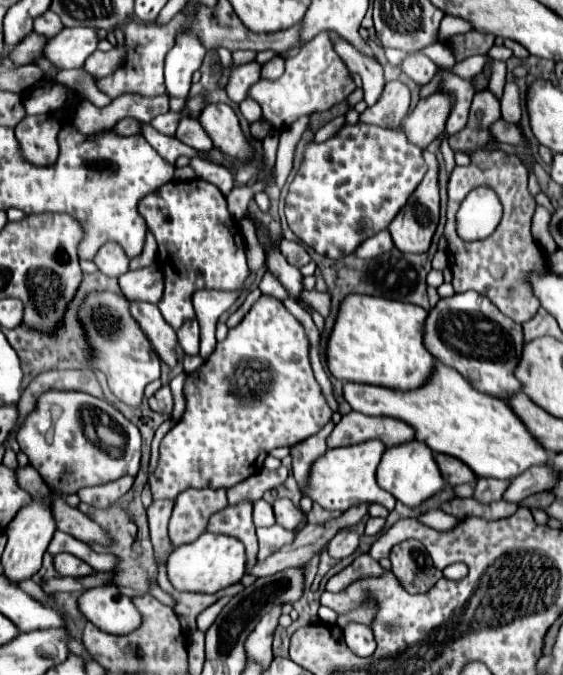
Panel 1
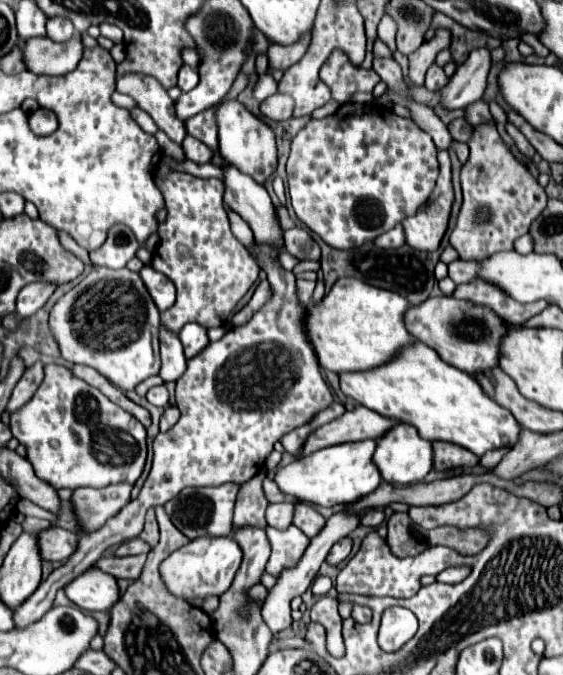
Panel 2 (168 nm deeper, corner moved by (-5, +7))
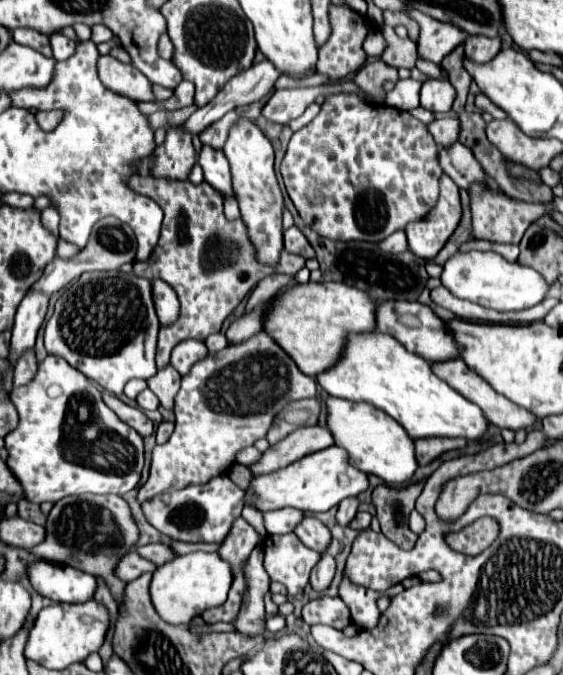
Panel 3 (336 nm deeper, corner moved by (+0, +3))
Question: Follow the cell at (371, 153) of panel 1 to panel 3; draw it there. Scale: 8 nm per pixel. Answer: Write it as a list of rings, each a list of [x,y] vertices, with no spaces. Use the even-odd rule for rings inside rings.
[[[355,94],[327,96],[319,116],[291,136],[281,162],[285,190],[303,222],[319,236],[337,242],[381,242],[409,222],[421,220],[437,202],[441,174],[437,144],[423,122],[405,110],[369,104]]]

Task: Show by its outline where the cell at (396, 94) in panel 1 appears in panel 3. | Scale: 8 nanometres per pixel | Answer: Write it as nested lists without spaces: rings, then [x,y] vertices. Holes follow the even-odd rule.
[[[407,8],[405,14],[421,26],[421,38],[417,42],[417,58],[441,64],[441,60],[457,46],[465,42],[465,32],[453,28],[453,24],[441,24],[413,8]]]

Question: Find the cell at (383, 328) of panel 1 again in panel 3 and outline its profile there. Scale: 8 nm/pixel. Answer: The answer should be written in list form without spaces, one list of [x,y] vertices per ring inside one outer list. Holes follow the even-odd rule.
[[[341,282],[293,284],[273,296],[265,330],[289,352],[303,374],[315,378],[341,360],[349,334],[369,334],[377,330],[377,304],[367,292]]]

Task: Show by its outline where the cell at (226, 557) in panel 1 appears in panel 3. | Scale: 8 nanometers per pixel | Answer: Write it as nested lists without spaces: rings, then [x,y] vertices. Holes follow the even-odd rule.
[[[191,552],[185,556],[175,556],[171,562],[165,562],[153,572],[151,580],[151,600],[169,624],[189,624],[193,616],[199,616],[203,610],[219,606],[227,600],[227,592],[233,582],[233,570],[227,560],[221,560],[217,552]]]

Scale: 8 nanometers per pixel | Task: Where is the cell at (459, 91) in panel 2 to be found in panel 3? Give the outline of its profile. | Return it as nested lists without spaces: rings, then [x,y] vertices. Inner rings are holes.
[[[469,36],[465,40],[465,58],[477,64],[493,60],[493,56],[497,56],[499,50],[501,50],[501,38],[489,40],[485,36]]]

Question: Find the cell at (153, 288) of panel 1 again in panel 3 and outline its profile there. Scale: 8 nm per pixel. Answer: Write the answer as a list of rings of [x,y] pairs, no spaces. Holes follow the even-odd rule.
[[[153,280],[151,284],[153,284],[153,302],[155,302],[159,322],[171,324],[171,320],[177,318],[177,308],[179,308],[177,294],[163,280]]]

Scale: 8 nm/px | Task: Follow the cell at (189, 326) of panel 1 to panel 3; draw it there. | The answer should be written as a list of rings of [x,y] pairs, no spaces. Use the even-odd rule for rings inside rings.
[[[187,338],[181,344],[177,344],[171,352],[171,364],[179,370],[179,374],[189,372],[193,362],[199,362],[207,356],[207,346],[201,340],[195,338]]]

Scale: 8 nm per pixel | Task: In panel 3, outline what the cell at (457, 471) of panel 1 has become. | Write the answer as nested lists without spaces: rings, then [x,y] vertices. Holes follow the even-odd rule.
[[[433,438],[433,440],[417,440],[415,442],[415,452],[417,452],[417,462],[421,466],[427,466],[441,454],[449,450],[465,450],[467,442],[465,440],[445,440],[445,438]]]

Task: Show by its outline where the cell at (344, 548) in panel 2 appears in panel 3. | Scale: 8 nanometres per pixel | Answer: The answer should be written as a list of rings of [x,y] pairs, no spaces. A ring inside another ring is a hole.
[[[325,552],[321,554],[321,560],[315,564],[309,582],[315,590],[325,590],[331,584],[333,574],[335,574],[335,558]]]

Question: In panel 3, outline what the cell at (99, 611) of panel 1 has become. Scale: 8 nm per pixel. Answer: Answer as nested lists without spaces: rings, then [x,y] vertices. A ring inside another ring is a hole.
[[[39,560],[27,568],[27,574],[33,588],[53,602],[83,604],[97,592],[97,578],[71,566],[57,566]]]

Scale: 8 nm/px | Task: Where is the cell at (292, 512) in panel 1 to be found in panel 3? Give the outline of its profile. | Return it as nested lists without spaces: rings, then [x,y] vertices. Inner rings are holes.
[[[305,516],[297,524],[295,534],[299,536],[299,540],[305,546],[309,546],[311,550],[317,550],[317,552],[323,552],[331,542],[331,534],[329,534],[327,526],[323,522],[319,522],[315,516]]]

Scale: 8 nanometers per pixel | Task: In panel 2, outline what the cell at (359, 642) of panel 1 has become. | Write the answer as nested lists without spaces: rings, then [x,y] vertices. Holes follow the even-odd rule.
[[[356,604],[354,610],[352,610],[352,618],[354,618],[358,624],[366,624],[366,622],[372,620],[372,612],[370,612],[370,608]]]

